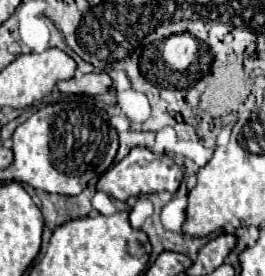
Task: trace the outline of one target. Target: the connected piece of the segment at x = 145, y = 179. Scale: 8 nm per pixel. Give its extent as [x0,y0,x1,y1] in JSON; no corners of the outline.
[96,147,182,201]

